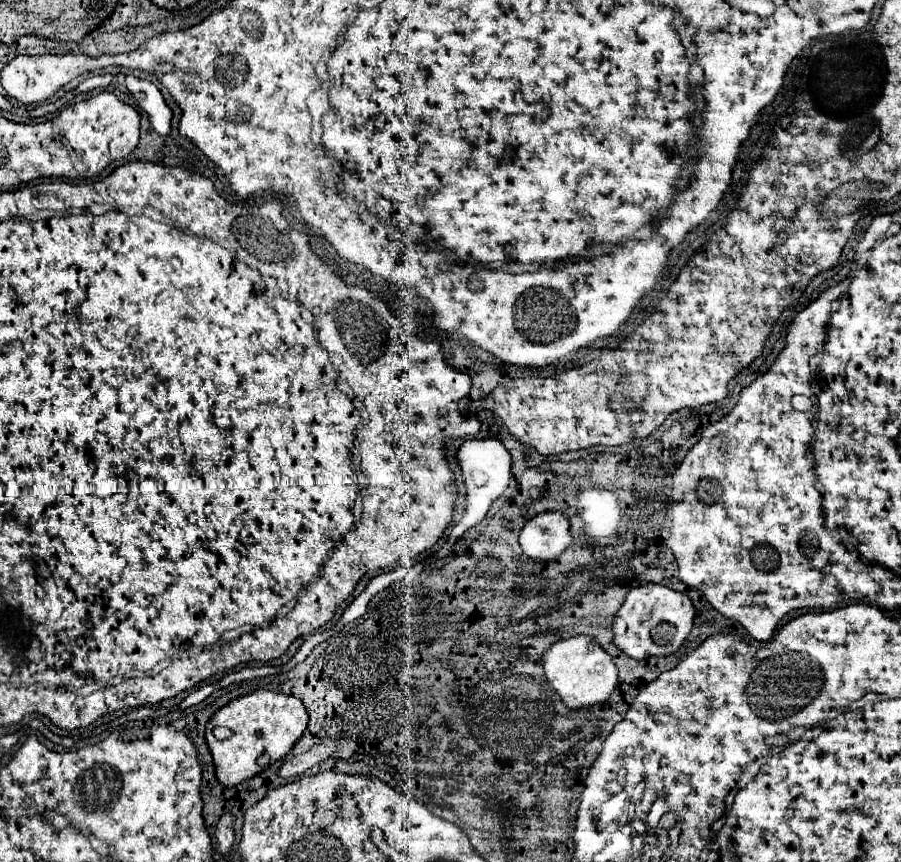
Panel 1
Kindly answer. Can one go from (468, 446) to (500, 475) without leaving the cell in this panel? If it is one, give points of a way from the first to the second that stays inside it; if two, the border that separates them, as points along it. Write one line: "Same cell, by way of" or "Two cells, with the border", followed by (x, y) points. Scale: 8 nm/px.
Same cell, by way of (483, 464)

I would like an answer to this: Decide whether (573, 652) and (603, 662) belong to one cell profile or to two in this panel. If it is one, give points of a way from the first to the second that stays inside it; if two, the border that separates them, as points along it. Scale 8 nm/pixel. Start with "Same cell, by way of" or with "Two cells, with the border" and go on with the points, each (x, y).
Same cell, by way of (590, 660)

